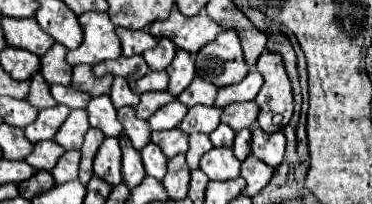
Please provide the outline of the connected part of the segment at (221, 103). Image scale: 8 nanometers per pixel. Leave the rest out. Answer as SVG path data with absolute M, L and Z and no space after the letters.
M251 70L247 74L245 80L237 82L237 84L231 84L231 86L223 86L219 88L219 94L217 94L217 100L215 100L215 106L217 108L225 108L227 104L233 104L233 102L247 102L247 100L255 100L255 96L259 94L263 86L263 78L257 70Z

